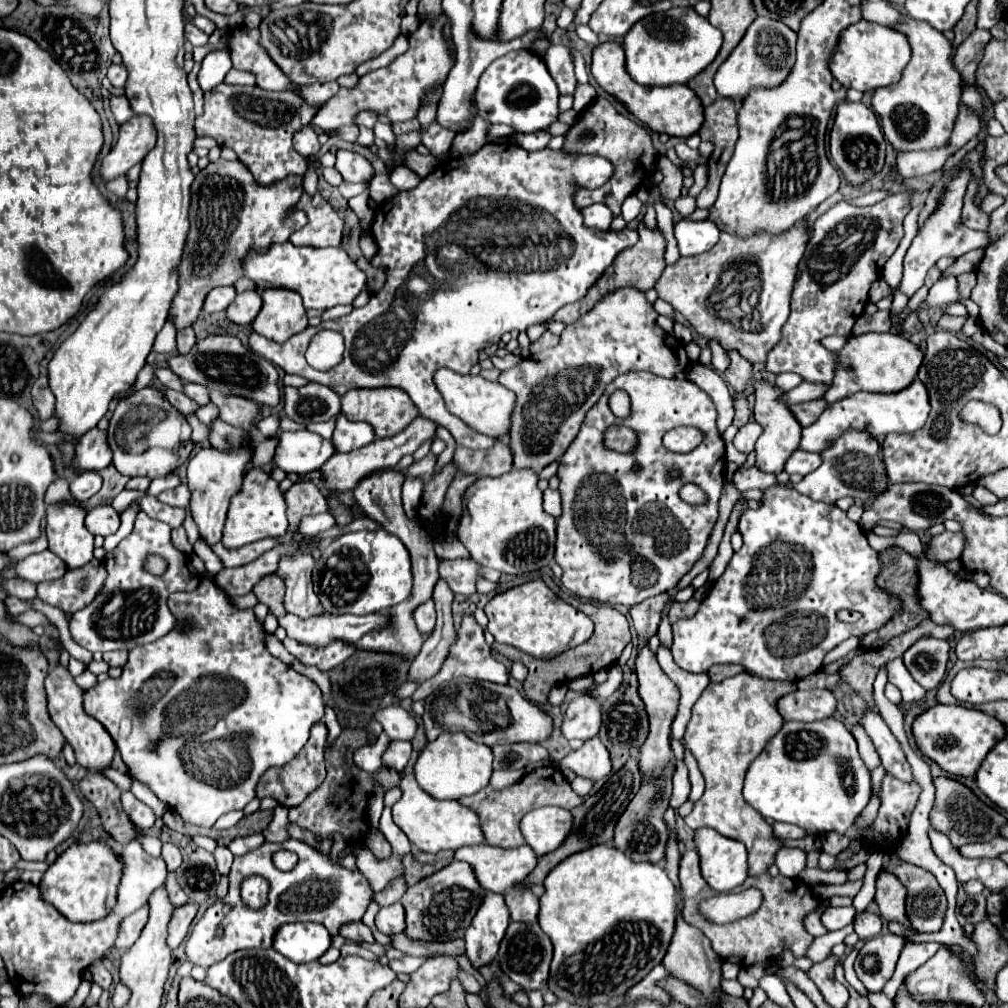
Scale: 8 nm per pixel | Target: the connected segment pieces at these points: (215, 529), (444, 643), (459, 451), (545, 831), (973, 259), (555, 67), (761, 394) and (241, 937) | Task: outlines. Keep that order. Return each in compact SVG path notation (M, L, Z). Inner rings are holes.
M253 441L243 443L241 447L225 449L225 451L219 451L211 445L205 445L187 463L187 485L189 485L189 491L191 491L189 509L193 513L193 519L195 519L197 527L199 527L199 535L209 545L215 545L221 539L231 497L237 491L241 491L241 483L243 483L243 477L245 477L245 467L251 461L251 457L253 457Z
M439 579L433 591L433 601L437 609L437 627L435 631L425 639L419 655L413 659L409 669L409 679L419 679L423 683L425 679L431 679L441 669L445 655L449 653L449 647L455 643L455 627L451 617L451 603L455 593L449 589L449 585Z
M495 439L495 445L485 451L473 451L465 447L457 447L453 453L453 463L461 473L477 475L477 477L499 477L513 469L513 455L505 441Z
M541 807L527 813L521 821L521 833L527 845L541 857L557 849L573 827L573 815L563 807Z
M975 249L959 257L957 261L941 273L940 279L959 275L976 270L983 258L984 250Z
M551 45L543 57L543 61L547 63L547 69L551 73L551 77L555 79L559 93L561 95L573 95L575 87L577 87L577 79L575 79L575 67L573 67L573 55L570 49L565 45Z
M755 381L755 399L757 399L755 421L763 427L763 433L755 445L755 453L757 453L755 467L767 473L781 473L785 467L785 459L793 455L793 451L799 447L801 441L801 425L797 423L789 407L783 401L779 401L781 395L783 395L781 389L777 389L775 385L769 385L767 381Z
M289 839L285 843L265 843L259 849L251 851L249 855L235 857L233 867L231 867L231 885L229 893L225 899L217 899L203 915L203 919L193 927L191 937L187 939L185 945L185 955L193 965L201 967L211 967L217 961L223 961L229 953L239 951L239 949L267 949L273 945L273 935L277 933L277 927L285 923L297 923L297 921L315 921L327 927L327 931L335 937L339 933L339 927L349 921L361 921L369 901L373 899L373 891L367 883L367 879L359 871L349 871L341 867L339 863L331 861L329 857L321 855L313 847ZM279 849L295 851L299 855L299 863L293 871L279 871L271 855ZM251 875L261 875L269 881L269 899L265 907L261 909L251 909L241 901L241 881L251 877ZM223 903L231 903L233 911L229 915L223 915L221 907ZM223 927L223 935L217 935L217 929Z

